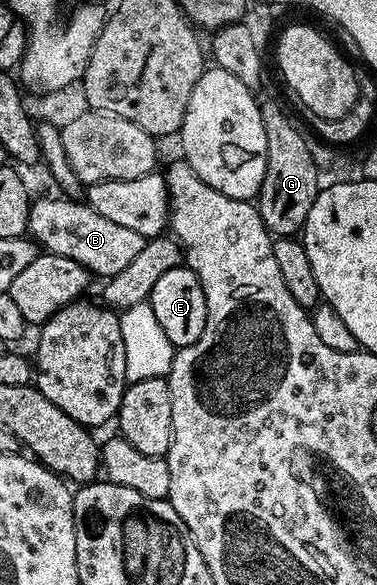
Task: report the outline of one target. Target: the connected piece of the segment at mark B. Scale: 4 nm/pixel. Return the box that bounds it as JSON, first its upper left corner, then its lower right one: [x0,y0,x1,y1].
[27,197,147,280]

